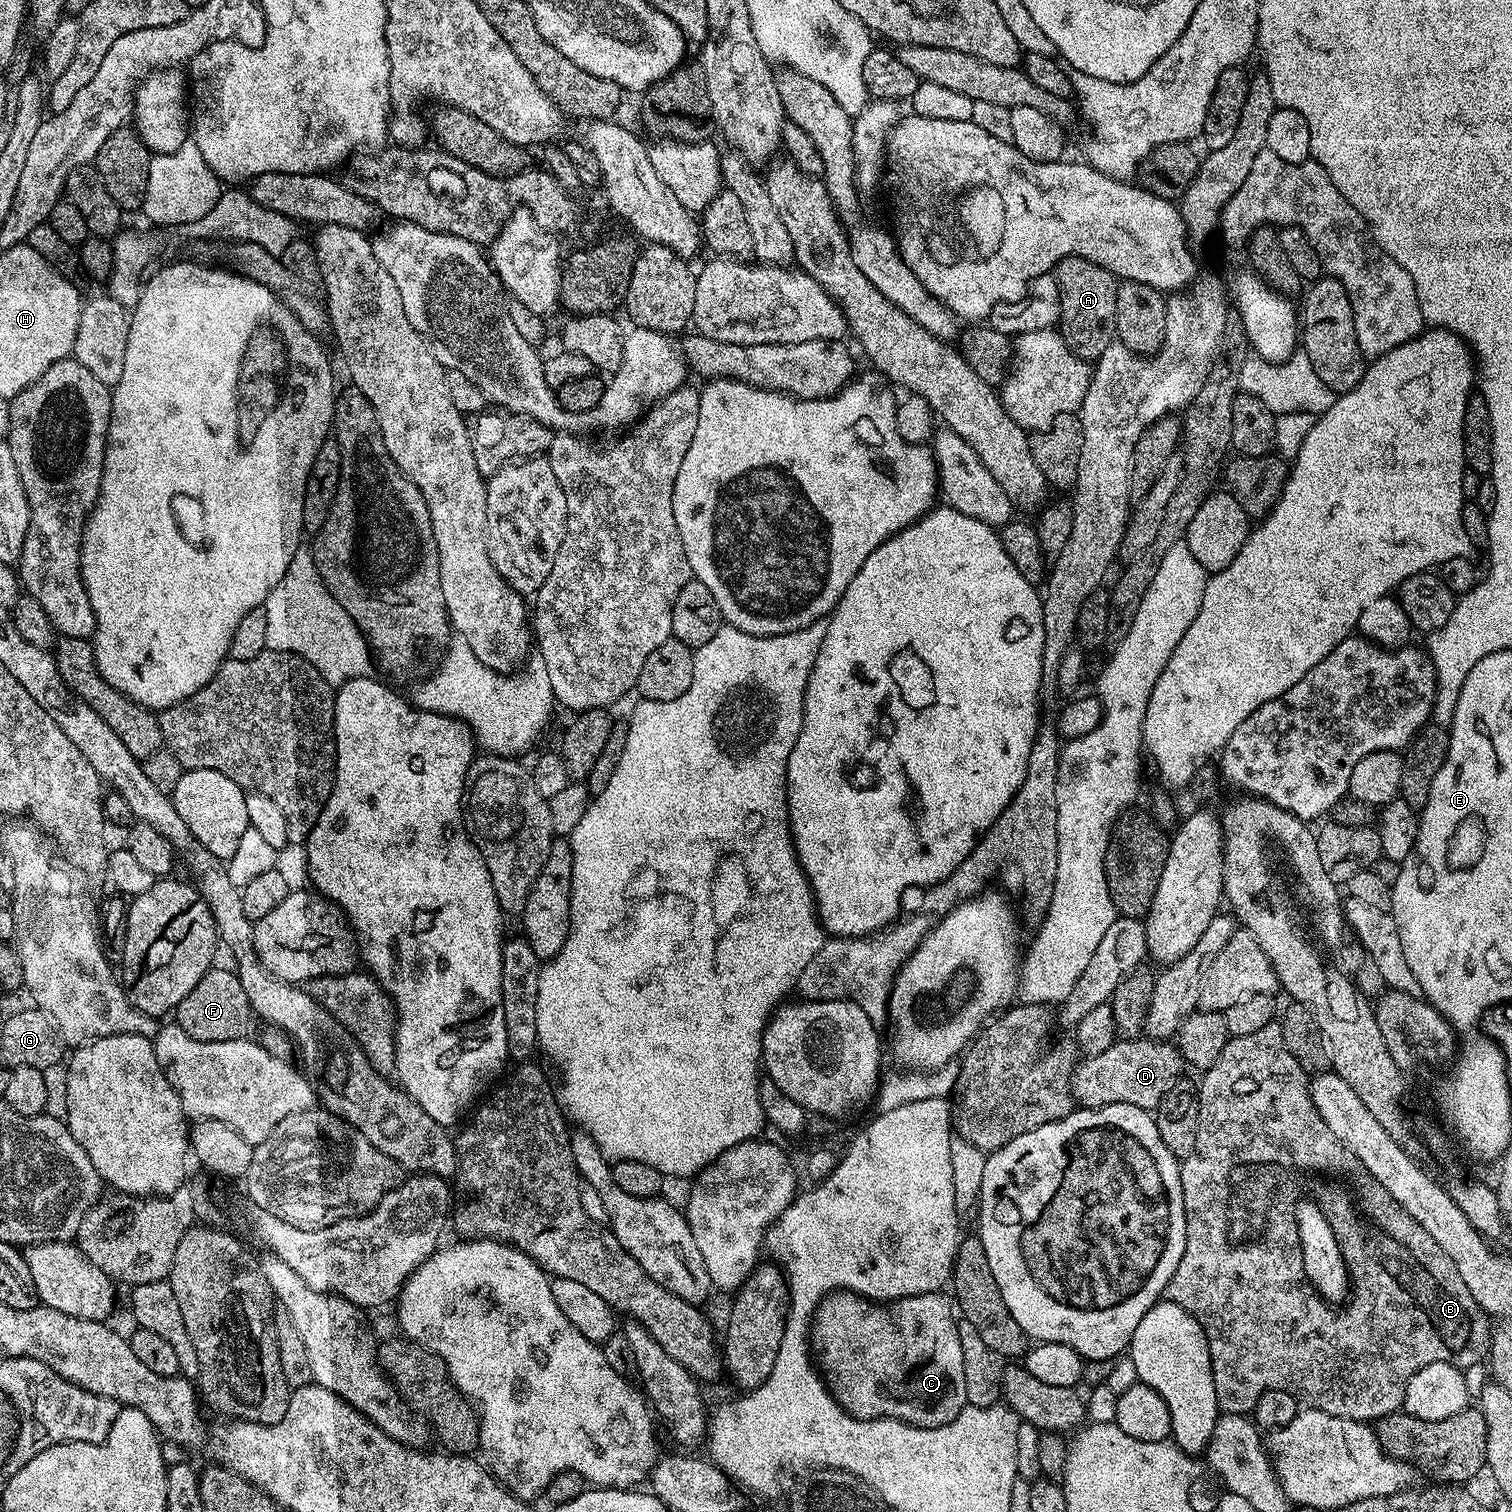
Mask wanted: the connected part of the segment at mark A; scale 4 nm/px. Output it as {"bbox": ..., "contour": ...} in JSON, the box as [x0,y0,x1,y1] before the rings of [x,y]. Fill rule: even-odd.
{"bbox":[1054,256,1117,362],"contour":[[[1081,256],[1062,258],[1055,266],[1054,275],[1060,291],[1058,331],[1075,356],[1095,362],[1099,360],[1102,350],[1106,350],[1106,346],[1114,340],[1117,277]]]}

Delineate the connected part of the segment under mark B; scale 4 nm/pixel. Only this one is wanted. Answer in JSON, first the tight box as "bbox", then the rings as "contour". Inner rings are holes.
{"bbox":[1164,1022,1494,1422],"contour":[[[1273,1022],[1262,1026],[1262,1030],[1254,1030],[1254,1034],[1231,1037],[1222,1050],[1222,1054],[1218,1056],[1218,1062],[1214,1062],[1214,1066],[1207,1068],[1201,1076],[1204,1077],[1200,1080],[1200,1088],[1198,1087],[1200,1102],[1198,1138],[1194,1150],[1180,1165],[1182,1202],[1186,1210],[1186,1250],[1182,1250],[1182,1262],[1178,1262],[1178,1270],[1174,1270],[1170,1282],[1164,1287],[1164,1296],[1167,1303],[1182,1306],[1182,1310],[1190,1313],[1200,1323],[1206,1334],[1210,1346],[1212,1373],[1214,1374],[1214,1394],[1218,1398],[1221,1413],[1243,1416],[1255,1409],[1258,1398],[1262,1398],[1262,1394],[1266,1390],[1286,1390],[1286,1394],[1290,1394],[1301,1405],[1317,1408],[1326,1414],[1334,1414],[1343,1420],[1379,1422],[1385,1416],[1401,1411],[1406,1386],[1410,1382],[1410,1378],[1414,1374],[1418,1374],[1418,1370],[1422,1370],[1422,1366],[1430,1366],[1430,1362],[1446,1362],[1458,1369],[1465,1370],[1474,1366],[1475,1363],[1485,1363],[1492,1347],[1494,1335],[1494,1328],[1488,1325],[1490,1317],[1483,1308],[1478,1306],[1474,1294],[1470,1294],[1470,1289],[1466,1287],[1466,1282],[1462,1282],[1462,1274],[1458,1274],[1458,1266],[1454,1266],[1454,1262],[1445,1254],[1442,1246],[1438,1246],[1438,1242],[1434,1242],[1434,1238],[1430,1238],[1430,1234],[1426,1234],[1426,1230],[1422,1230],[1422,1226],[1416,1228],[1416,1264],[1412,1264],[1412,1256],[1408,1256],[1408,1252],[1404,1252],[1404,1248],[1396,1248],[1396,1244],[1392,1244],[1392,1240],[1368,1240],[1368,1236],[1360,1236],[1360,1244],[1356,1244],[1356,1240],[1352,1240],[1352,1236],[1348,1236],[1348,1232],[1340,1232],[1336,1238],[1340,1241],[1340,1249],[1345,1262],[1348,1264],[1348,1275],[1354,1285],[1354,1295],[1347,1301],[1346,1307],[1348,1309],[1345,1312],[1336,1312],[1340,1310],[1337,1310],[1316,1293],[1316,1289],[1312,1287],[1312,1283],[1308,1281],[1308,1276],[1304,1272],[1300,1239],[1296,1229],[1296,1210],[1294,1199],[1292,1200],[1292,1191],[1297,1185],[1294,1178],[1286,1178],[1284,1172],[1272,1170],[1274,1174],[1270,1172],[1270,1176],[1274,1176],[1274,1178],[1264,1178],[1264,1180],[1268,1180],[1268,1192],[1274,1192],[1274,1196],[1244,1196],[1242,1192],[1246,1192],[1246,1190],[1242,1190],[1242,1178],[1228,1178],[1228,1172],[1230,1172],[1230,1166],[1234,1160],[1234,1154],[1232,1154],[1234,1148],[1236,1148],[1236,1152],[1240,1152],[1248,1160],[1258,1160],[1258,1156],[1262,1156],[1262,1160],[1266,1160],[1266,1156],[1274,1156],[1272,1138],[1276,1132],[1276,1158],[1282,1156],[1282,1152],[1289,1152],[1289,1148],[1280,1145],[1280,1116],[1284,1116],[1284,1113],[1288,1113],[1292,1108],[1307,1109],[1310,1104],[1309,1073],[1305,1072],[1304,1067],[1297,1062],[1294,1054],[1290,1054],[1290,1050],[1286,1050],[1286,1042],[1282,1038],[1279,1023]],[[1264,1134],[1270,1134],[1268,1136],[1270,1142],[1262,1142],[1260,1154],[1258,1154],[1258,1136],[1260,1136],[1260,1140],[1268,1140],[1268,1138],[1264,1138]]]}

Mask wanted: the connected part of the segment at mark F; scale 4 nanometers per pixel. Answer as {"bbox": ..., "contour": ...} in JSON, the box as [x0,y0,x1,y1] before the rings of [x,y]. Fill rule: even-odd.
{"bbox":[174,966,254,1042],"contour":[[[213,966],[174,1009],[174,1020],[198,1042],[234,1042],[249,1035],[254,1013],[235,971],[231,967]]]}

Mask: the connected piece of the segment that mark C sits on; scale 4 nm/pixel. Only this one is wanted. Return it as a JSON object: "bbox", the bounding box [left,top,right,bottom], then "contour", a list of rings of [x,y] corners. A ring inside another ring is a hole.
{"bbox":[810,1290,968,1428],"contour":[[[847,1290],[829,1292],[816,1308],[810,1325],[810,1347],[814,1353],[815,1363],[818,1365],[831,1393],[852,1416],[860,1420],[879,1420],[891,1414],[904,1424],[912,1424],[916,1428],[941,1428],[943,1424],[952,1424],[965,1411],[968,1404],[966,1394],[966,1370],[962,1366],[962,1342],[958,1338],[958,1316],[954,1311],[951,1299],[944,1297],[943,1291],[927,1292],[917,1296],[907,1296],[901,1300],[888,1303],[873,1302]]]}

